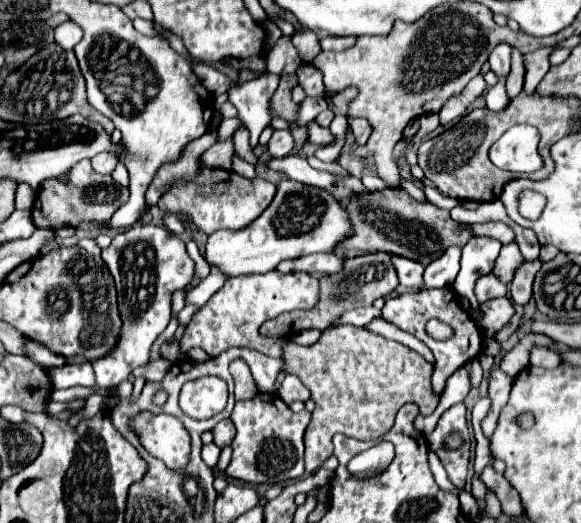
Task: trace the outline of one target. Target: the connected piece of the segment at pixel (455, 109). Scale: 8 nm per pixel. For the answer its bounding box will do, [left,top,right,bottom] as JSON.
[439,64,489,126]

